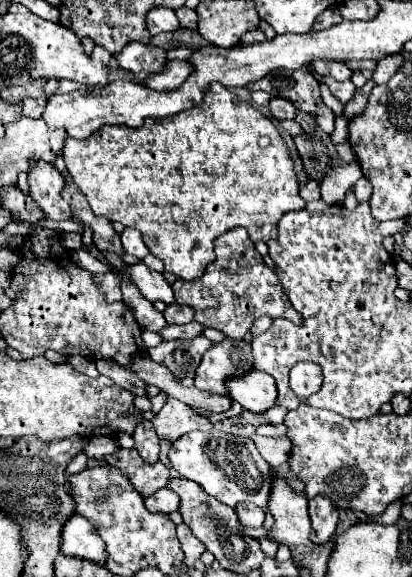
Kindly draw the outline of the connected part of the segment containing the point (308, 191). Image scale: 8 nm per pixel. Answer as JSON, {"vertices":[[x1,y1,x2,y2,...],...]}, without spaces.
{"vertices":[[308,179,308,181,302,185,300,193,302,193,304,201,312,201,312,199,318,199,318,197,320,197,320,187,318,187,318,181,314,181,314,179]]}

